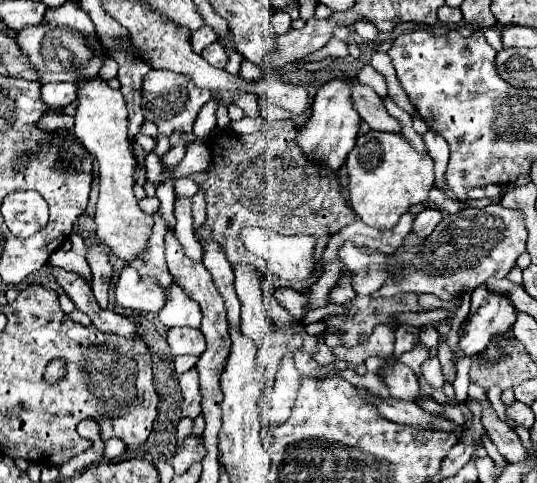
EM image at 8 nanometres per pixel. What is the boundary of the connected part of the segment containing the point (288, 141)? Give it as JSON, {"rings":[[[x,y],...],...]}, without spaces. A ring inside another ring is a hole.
{"rings":[[[292,119],[268,123],[252,135],[234,133],[230,129],[212,131],[206,139],[212,151],[210,169],[190,175],[206,191],[206,221],[210,221],[214,237],[224,245],[231,266],[234,263],[256,265],[270,281],[278,275],[270,273],[264,257],[244,247],[239,237],[244,227],[266,227],[282,235],[314,235],[320,237],[324,251],[330,235],[356,219],[352,207],[348,207],[342,197],[338,177],[318,173],[314,165],[306,165],[306,157],[302,157],[294,141],[296,131]],[[257,257],[264,261],[258,261]]]}

